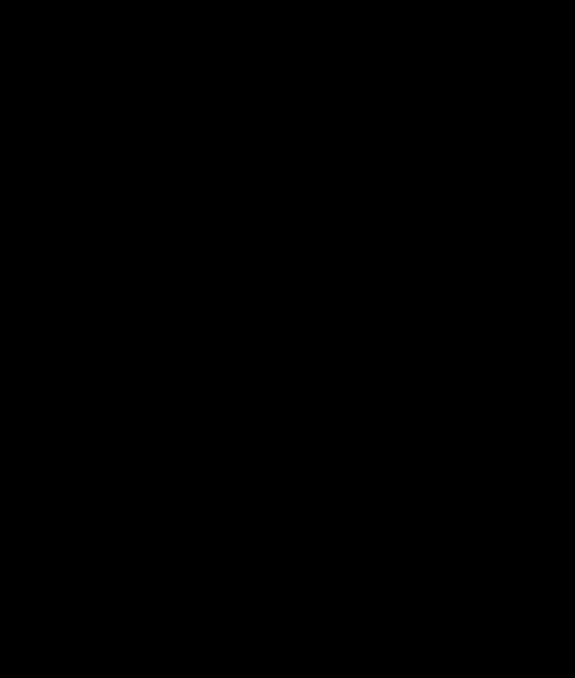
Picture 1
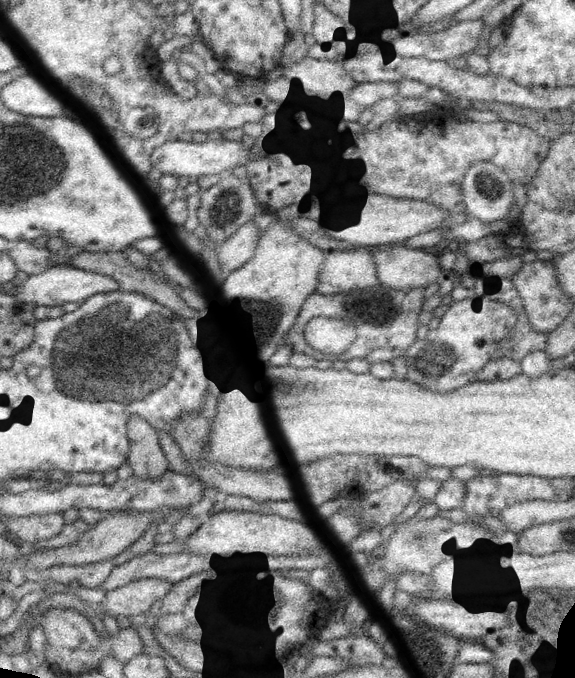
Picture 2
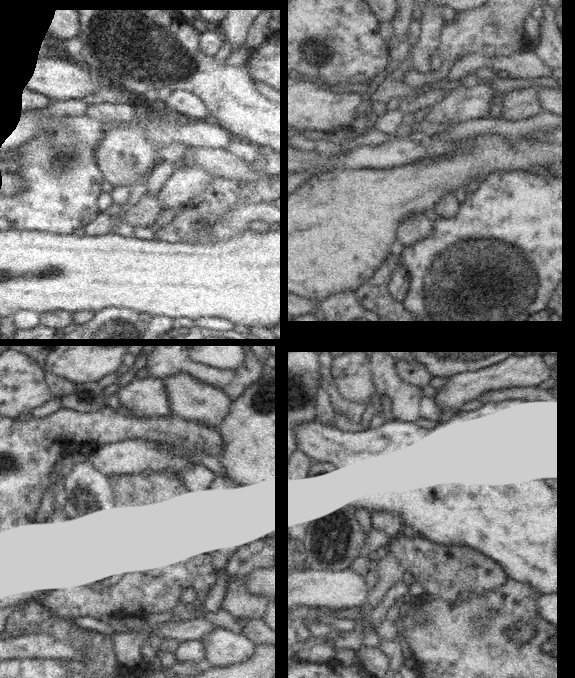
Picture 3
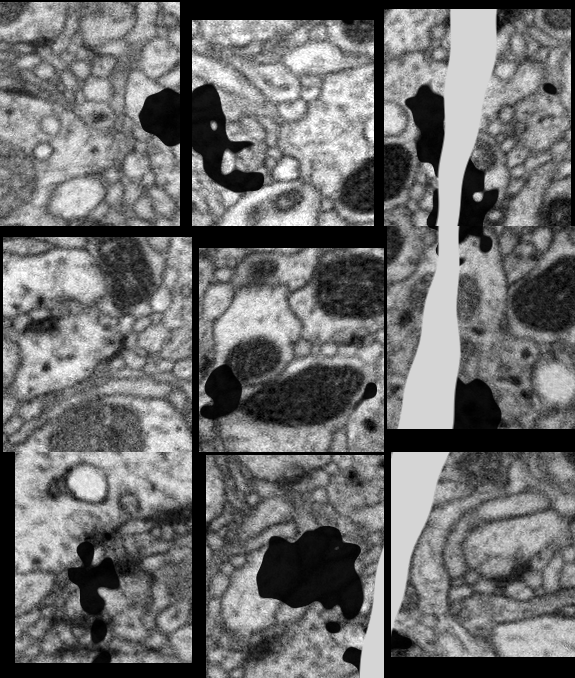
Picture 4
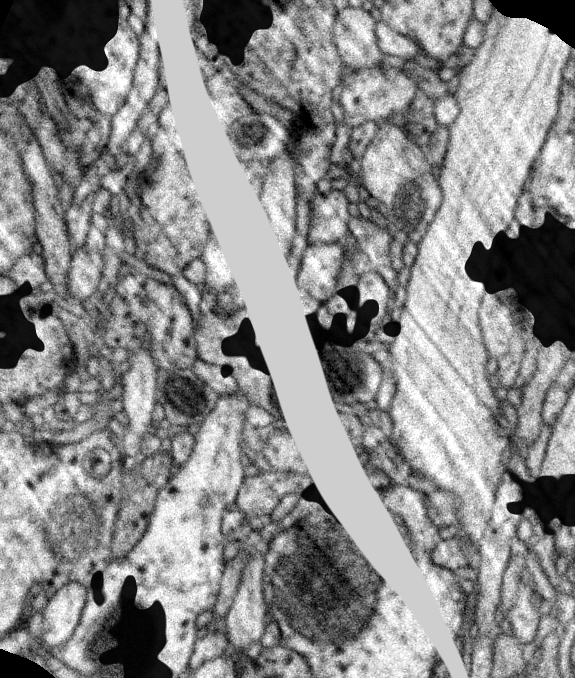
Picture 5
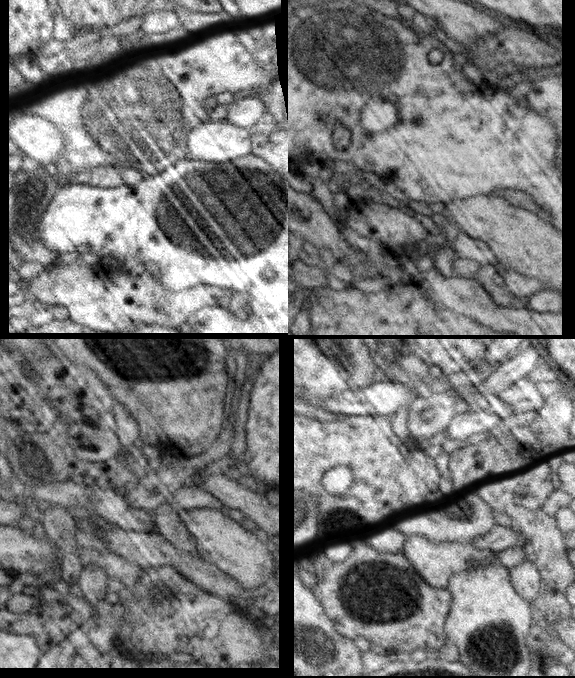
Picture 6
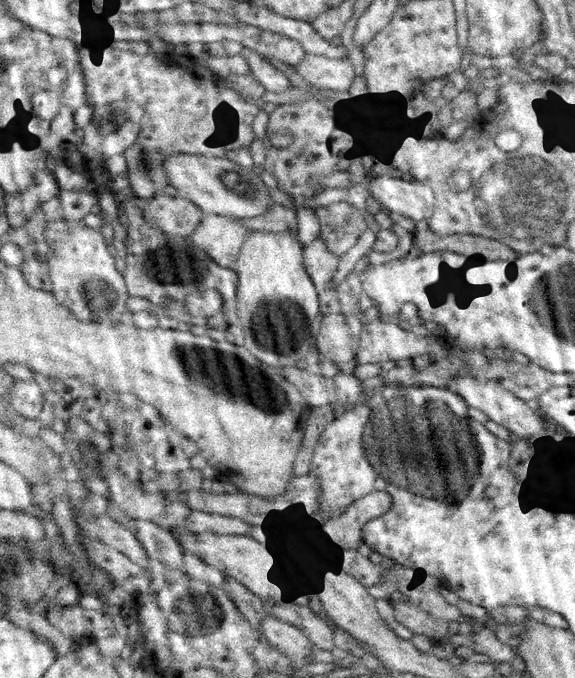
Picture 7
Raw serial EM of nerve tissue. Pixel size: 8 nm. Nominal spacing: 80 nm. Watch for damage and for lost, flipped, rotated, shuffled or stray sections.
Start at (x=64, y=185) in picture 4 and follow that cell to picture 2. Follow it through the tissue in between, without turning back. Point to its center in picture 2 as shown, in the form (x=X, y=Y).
(x=188, y=161)

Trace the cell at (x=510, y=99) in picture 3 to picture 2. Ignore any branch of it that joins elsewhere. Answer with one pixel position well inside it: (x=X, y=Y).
(x=34, y=529)

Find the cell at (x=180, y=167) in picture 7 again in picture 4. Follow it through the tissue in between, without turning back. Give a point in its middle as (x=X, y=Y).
(x=272, y=217)

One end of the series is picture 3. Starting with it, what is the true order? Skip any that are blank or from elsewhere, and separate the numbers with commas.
3, 5, 2, 7, 6, 4

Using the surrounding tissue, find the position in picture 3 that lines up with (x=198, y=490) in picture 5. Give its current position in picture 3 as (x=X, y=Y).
(x=419, y=502)

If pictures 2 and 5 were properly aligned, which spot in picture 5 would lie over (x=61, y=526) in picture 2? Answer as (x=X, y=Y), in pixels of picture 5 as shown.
(x=507, y=638)

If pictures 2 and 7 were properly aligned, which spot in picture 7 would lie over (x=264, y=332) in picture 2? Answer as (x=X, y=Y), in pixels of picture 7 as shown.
(x=260, y=320)

